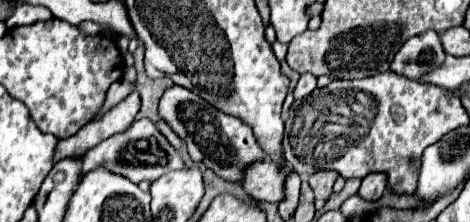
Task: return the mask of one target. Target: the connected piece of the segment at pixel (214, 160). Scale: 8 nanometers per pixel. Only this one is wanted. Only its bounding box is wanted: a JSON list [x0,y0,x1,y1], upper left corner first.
[158,84,264,182]

